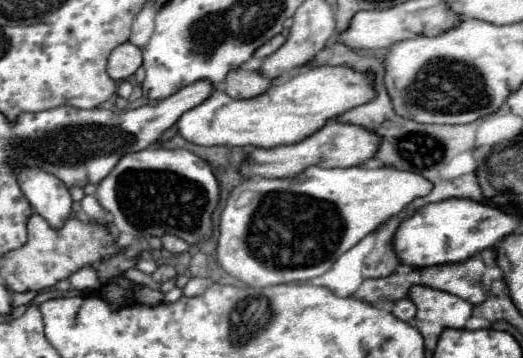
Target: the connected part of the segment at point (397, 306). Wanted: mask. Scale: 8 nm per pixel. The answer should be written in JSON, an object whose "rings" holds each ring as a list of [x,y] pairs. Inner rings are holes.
{"rings":[[[402,298],[402,300],[396,300],[394,302],[394,308],[392,308],[392,314],[404,322],[410,322],[416,314],[416,306],[410,298]]]}

